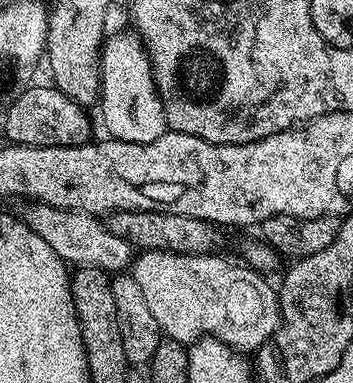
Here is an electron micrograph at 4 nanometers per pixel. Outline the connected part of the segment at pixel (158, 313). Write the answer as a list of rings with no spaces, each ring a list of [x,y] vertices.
[[[154,249],[141,252],[139,256],[131,262],[130,272],[138,287],[142,287],[146,307],[160,325],[165,338],[173,337],[174,340],[186,341],[185,343],[213,338],[225,346],[234,347],[230,345],[248,345],[259,335],[260,328],[264,325],[264,297],[254,282],[239,277],[238,266],[223,261],[217,255],[205,253],[170,253]]]

